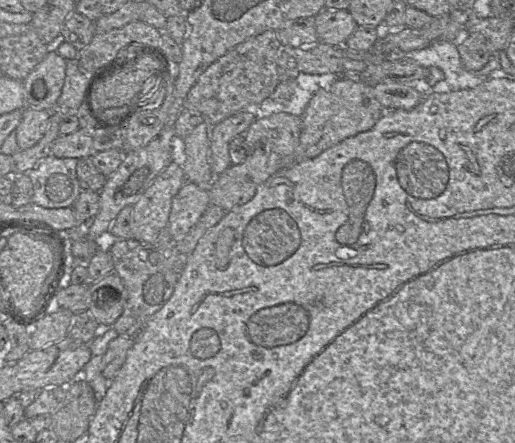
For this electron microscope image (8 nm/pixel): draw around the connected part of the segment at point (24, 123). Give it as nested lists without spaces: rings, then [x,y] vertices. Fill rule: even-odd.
[[[24,108],[22,119],[17,126],[16,140],[19,150],[35,146],[46,133],[51,117],[51,111]]]

